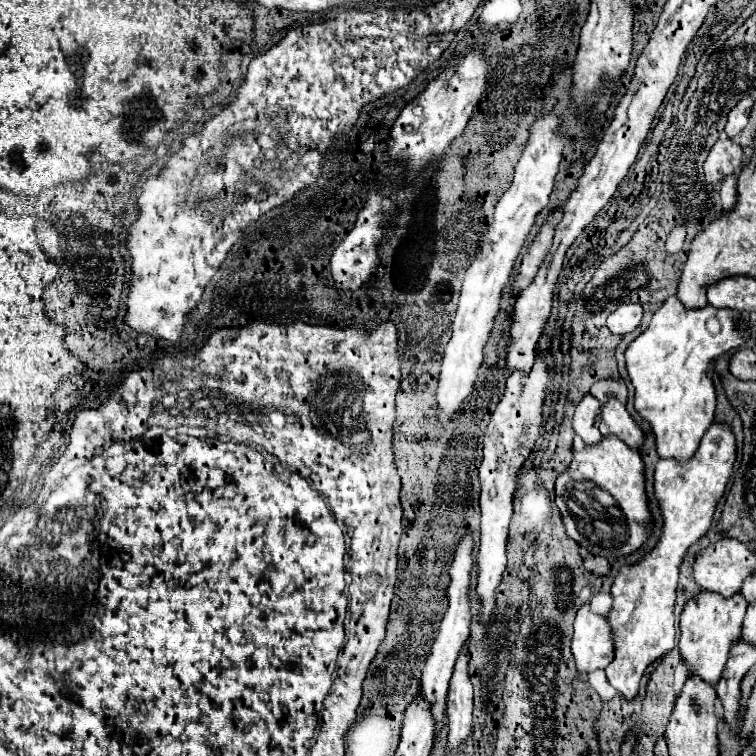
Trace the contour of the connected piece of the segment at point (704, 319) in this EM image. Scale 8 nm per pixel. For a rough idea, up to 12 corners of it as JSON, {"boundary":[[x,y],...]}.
{"boundary":[[670,296],[626,350],[660,458],[714,422],[710,368],[750,332]]}

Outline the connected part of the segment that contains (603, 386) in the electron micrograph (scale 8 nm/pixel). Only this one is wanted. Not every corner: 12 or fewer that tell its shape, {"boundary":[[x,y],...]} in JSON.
{"boundary":[[600,380],[590,394],[604,404],[610,396],[626,402],[628,388],[622,380]]}

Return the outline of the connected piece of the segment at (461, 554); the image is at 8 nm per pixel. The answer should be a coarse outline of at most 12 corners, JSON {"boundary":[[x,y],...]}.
{"boundary":[[472,534],[450,564],[450,606],[422,672],[424,700],[446,724],[448,682],[470,636]]}

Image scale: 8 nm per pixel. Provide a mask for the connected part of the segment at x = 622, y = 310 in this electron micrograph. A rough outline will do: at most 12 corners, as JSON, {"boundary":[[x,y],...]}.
{"boundary":[[620,304],[608,316],[612,334],[628,334],[642,320],[640,304]]}

